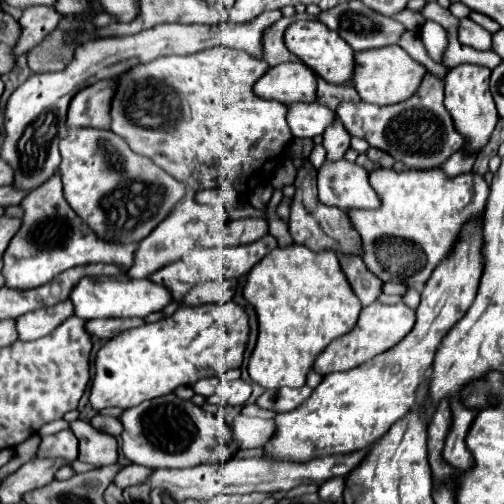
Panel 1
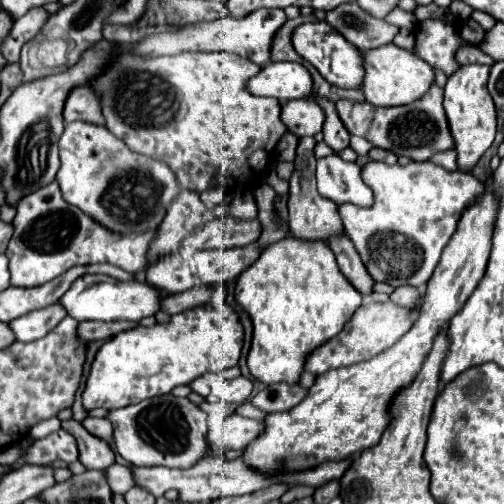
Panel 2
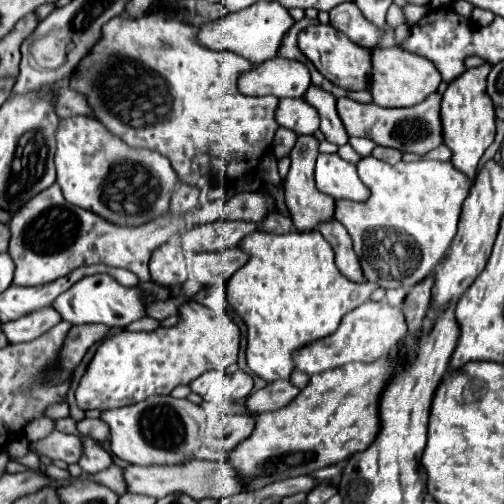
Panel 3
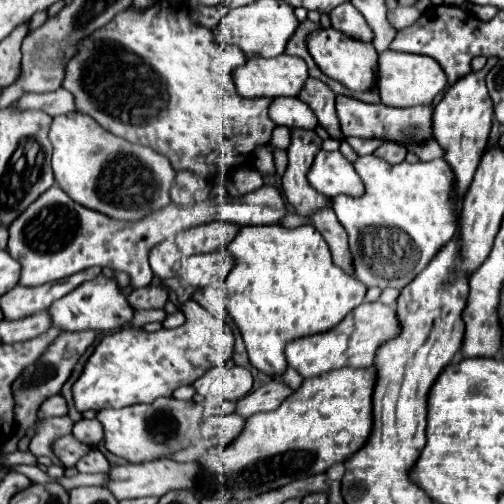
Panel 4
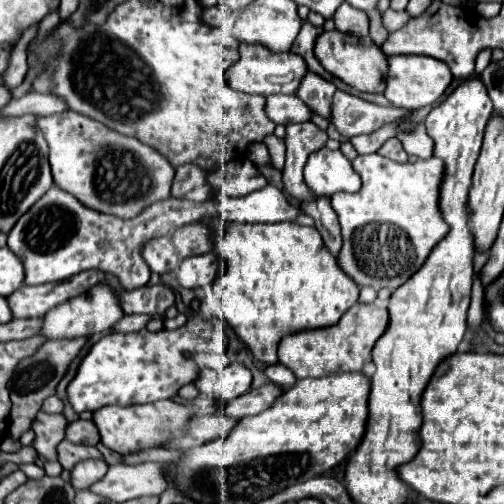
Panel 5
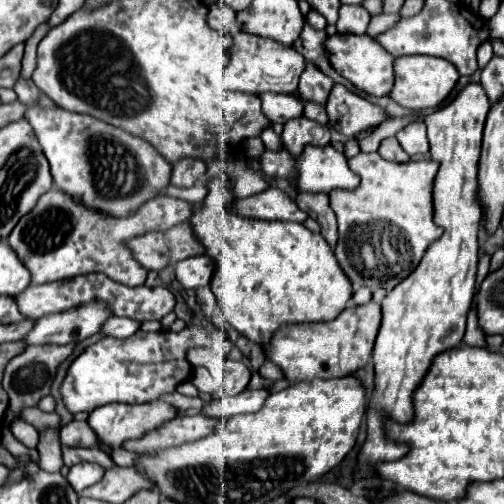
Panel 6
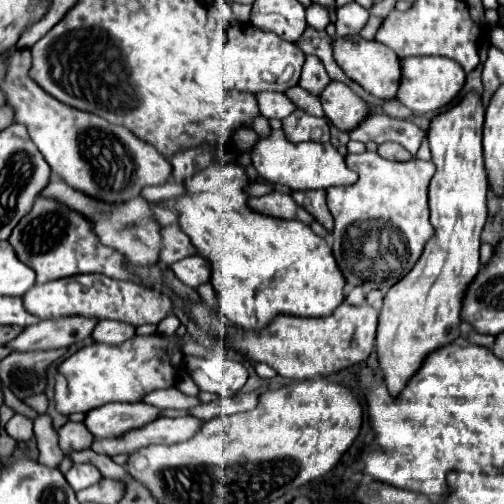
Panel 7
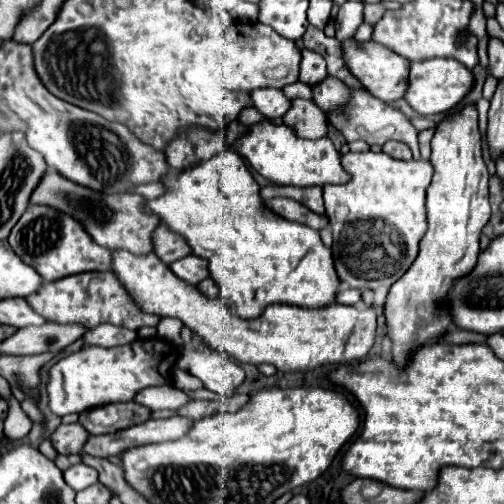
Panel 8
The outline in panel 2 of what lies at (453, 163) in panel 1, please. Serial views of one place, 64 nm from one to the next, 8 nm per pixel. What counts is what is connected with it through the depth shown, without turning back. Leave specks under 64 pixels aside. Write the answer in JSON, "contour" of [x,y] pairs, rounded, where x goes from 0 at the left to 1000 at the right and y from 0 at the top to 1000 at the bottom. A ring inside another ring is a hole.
{"contour":[[[893,298],[893,302],[873,302],[865,310],[857,310],[857,317],[873,329],[881,329],[885,337],[905,337],[905,302]]]}

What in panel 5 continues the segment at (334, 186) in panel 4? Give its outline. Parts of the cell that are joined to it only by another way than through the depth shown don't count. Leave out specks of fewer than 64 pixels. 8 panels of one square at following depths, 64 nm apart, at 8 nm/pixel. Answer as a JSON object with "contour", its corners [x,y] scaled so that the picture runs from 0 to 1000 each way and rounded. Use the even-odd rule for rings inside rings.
{"contour":[[[635,294],[619,310],[611,310],[611,325],[603,329],[603,361],[627,389],[659,389],[663,381],[710,381],[714,377],[714,349],[694,329],[694,317],[675,298]]]}

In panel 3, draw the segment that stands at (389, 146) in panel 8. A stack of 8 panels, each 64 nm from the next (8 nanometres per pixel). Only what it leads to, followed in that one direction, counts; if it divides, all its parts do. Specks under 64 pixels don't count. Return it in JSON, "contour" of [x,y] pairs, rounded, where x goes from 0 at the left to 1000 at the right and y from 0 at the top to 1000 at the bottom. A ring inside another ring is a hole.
{"contour":[[[746,290],[738,298],[738,310],[750,313],[750,317],[758,317],[758,321],[770,321],[770,325],[786,325],[786,321],[798,317],[794,298],[786,298],[786,294],[762,294],[762,290]]]}

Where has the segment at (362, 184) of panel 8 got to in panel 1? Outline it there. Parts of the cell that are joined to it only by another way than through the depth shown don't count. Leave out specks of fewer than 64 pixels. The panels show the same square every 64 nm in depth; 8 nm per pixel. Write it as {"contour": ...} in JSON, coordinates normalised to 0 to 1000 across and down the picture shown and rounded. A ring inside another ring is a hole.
{"contour":[[[746,333],[734,337],[734,365],[754,389],[754,413],[687,417],[698,448],[706,448],[706,460],[718,472],[718,516],[730,528],[730,536],[754,556],[798,560],[806,567],[825,567],[825,571],[837,571],[853,552],[857,536],[885,512],[917,448],[964,413],[964,397],[972,381],[972,369],[952,345],[925,341],[893,353],[873,333],[798,337],[798,341],[786,341],[782,333]]]}

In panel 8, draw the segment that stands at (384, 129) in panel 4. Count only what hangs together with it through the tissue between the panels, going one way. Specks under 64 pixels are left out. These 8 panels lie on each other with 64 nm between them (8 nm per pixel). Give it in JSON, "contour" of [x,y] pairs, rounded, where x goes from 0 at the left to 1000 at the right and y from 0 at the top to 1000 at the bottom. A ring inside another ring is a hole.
{"contour":[[[647,151],[635,167],[619,171],[619,198],[627,202],[631,214],[639,214],[643,222],[655,222],[659,214],[690,198],[690,175],[679,159],[663,151]]]}

